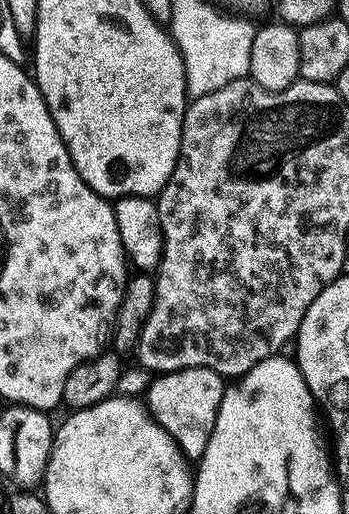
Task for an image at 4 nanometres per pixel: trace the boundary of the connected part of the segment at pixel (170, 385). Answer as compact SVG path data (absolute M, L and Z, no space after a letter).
M187 367L157 374L147 389L146 406L152 418L170 433L189 460L199 461L204 455L216 424L216 410L222 405L225 386L225 376L214 369Z

